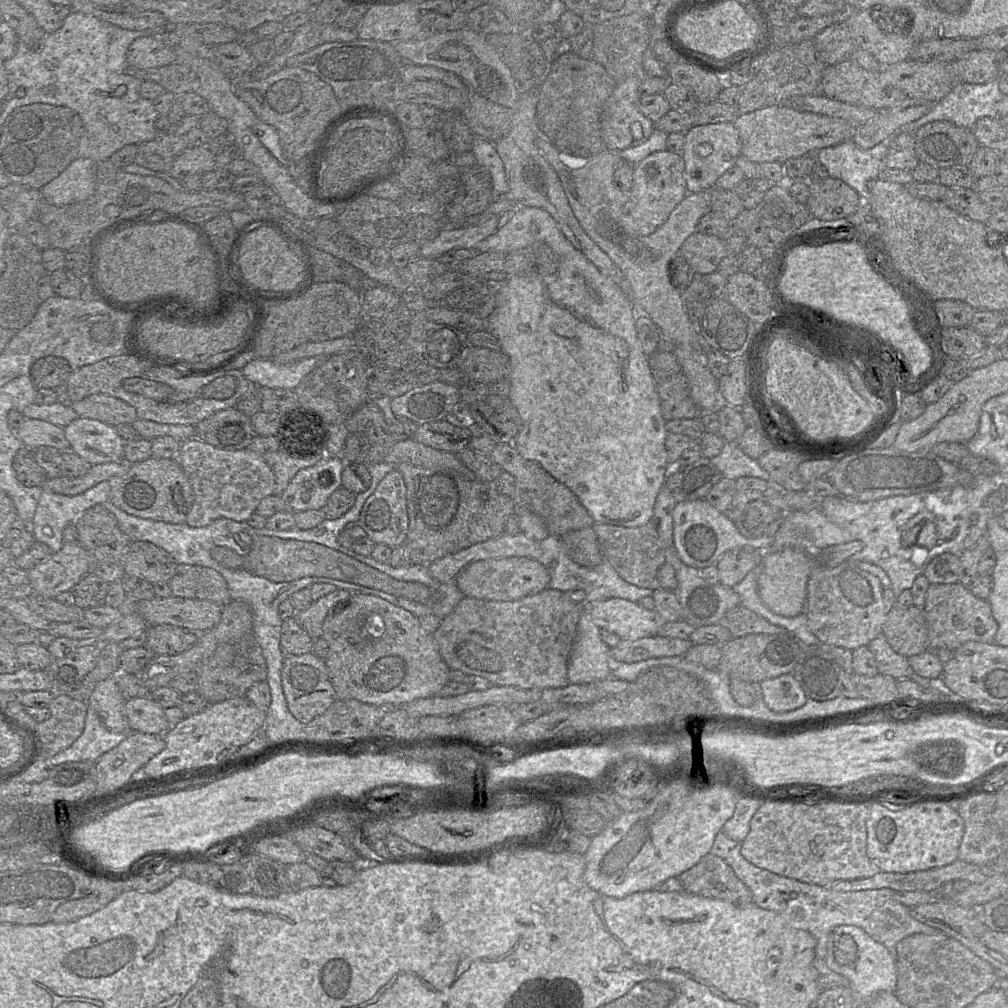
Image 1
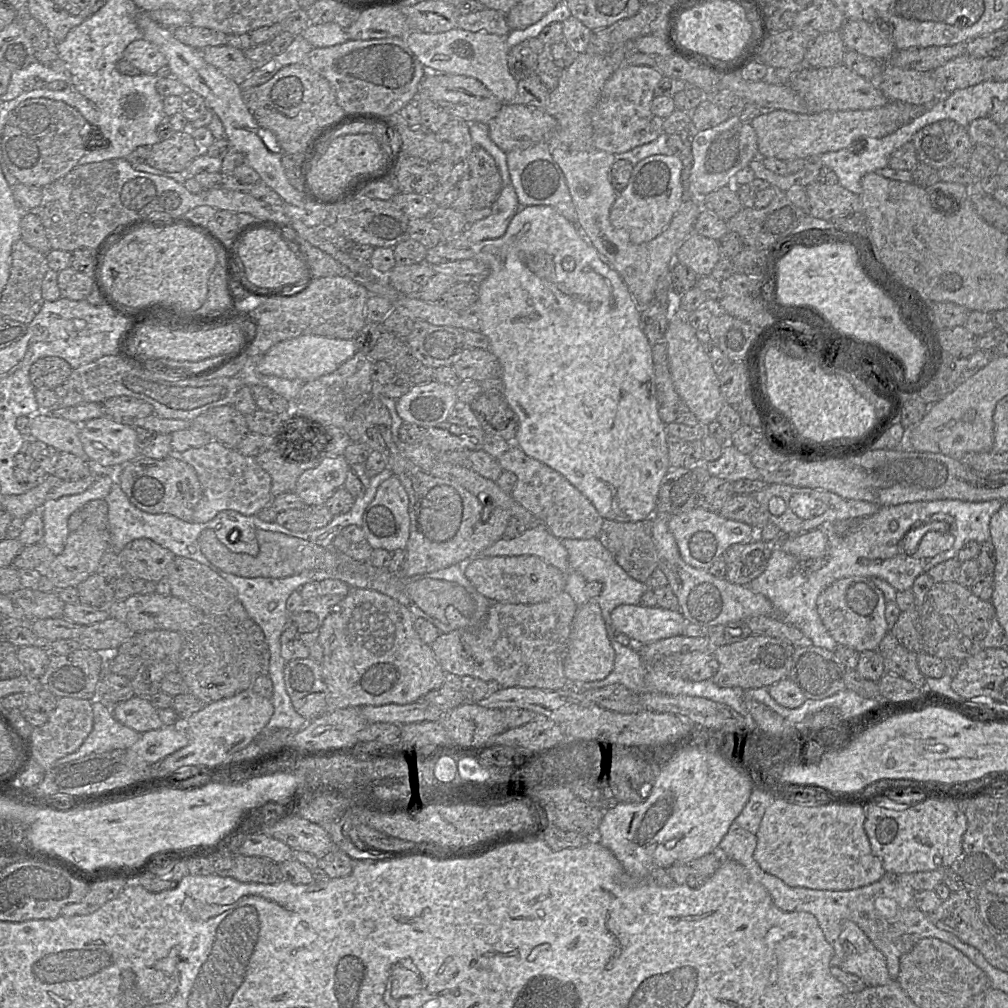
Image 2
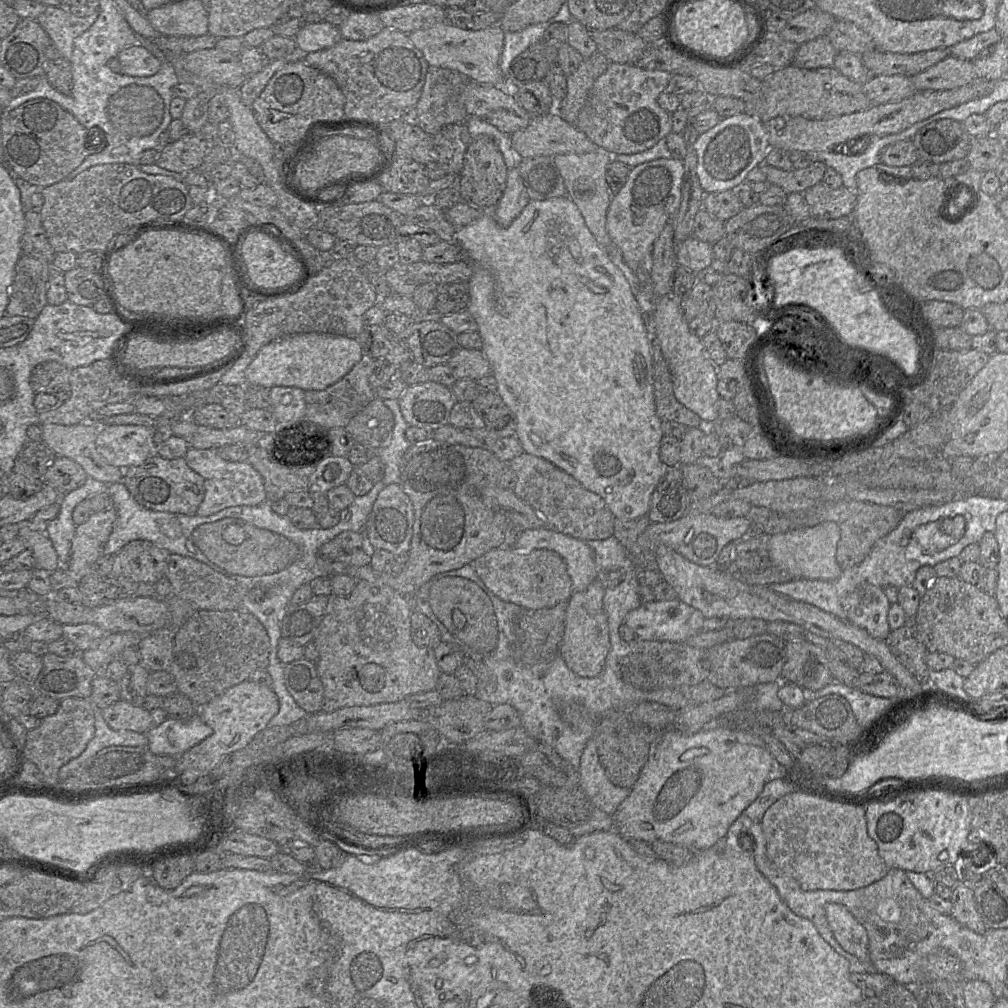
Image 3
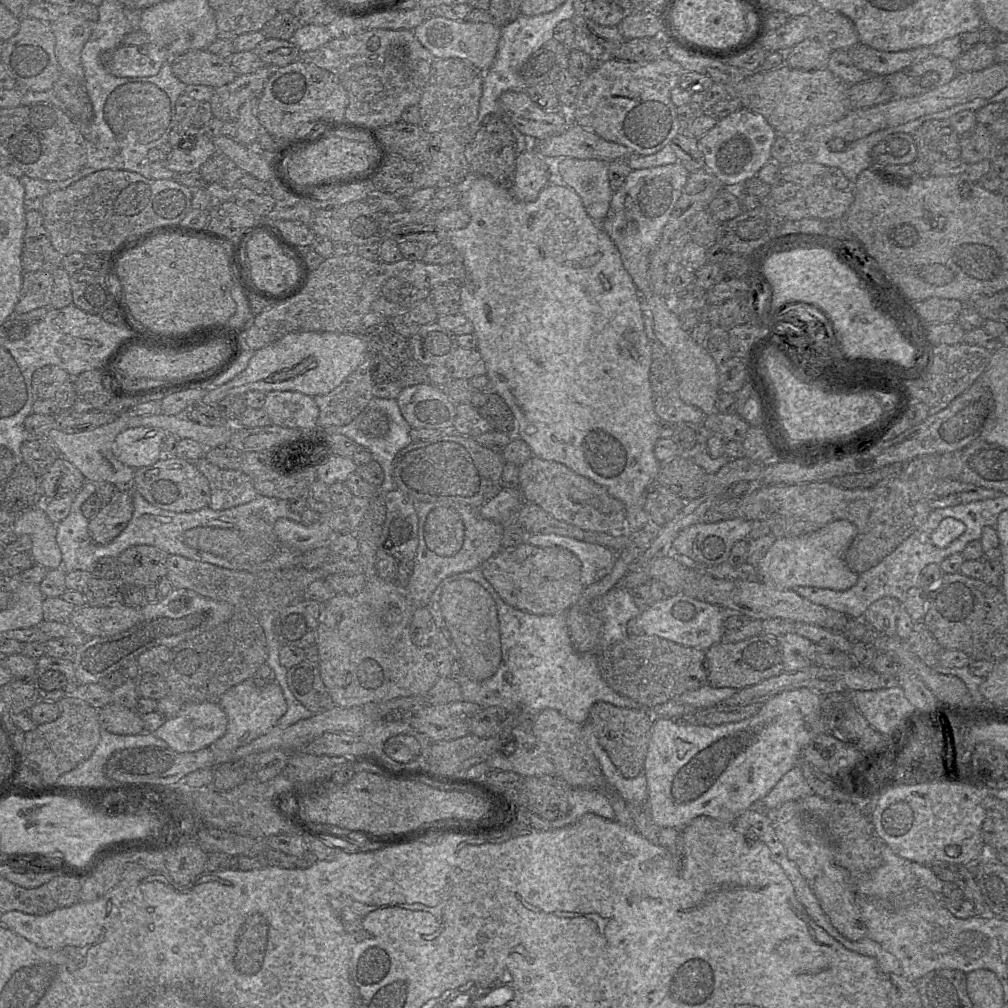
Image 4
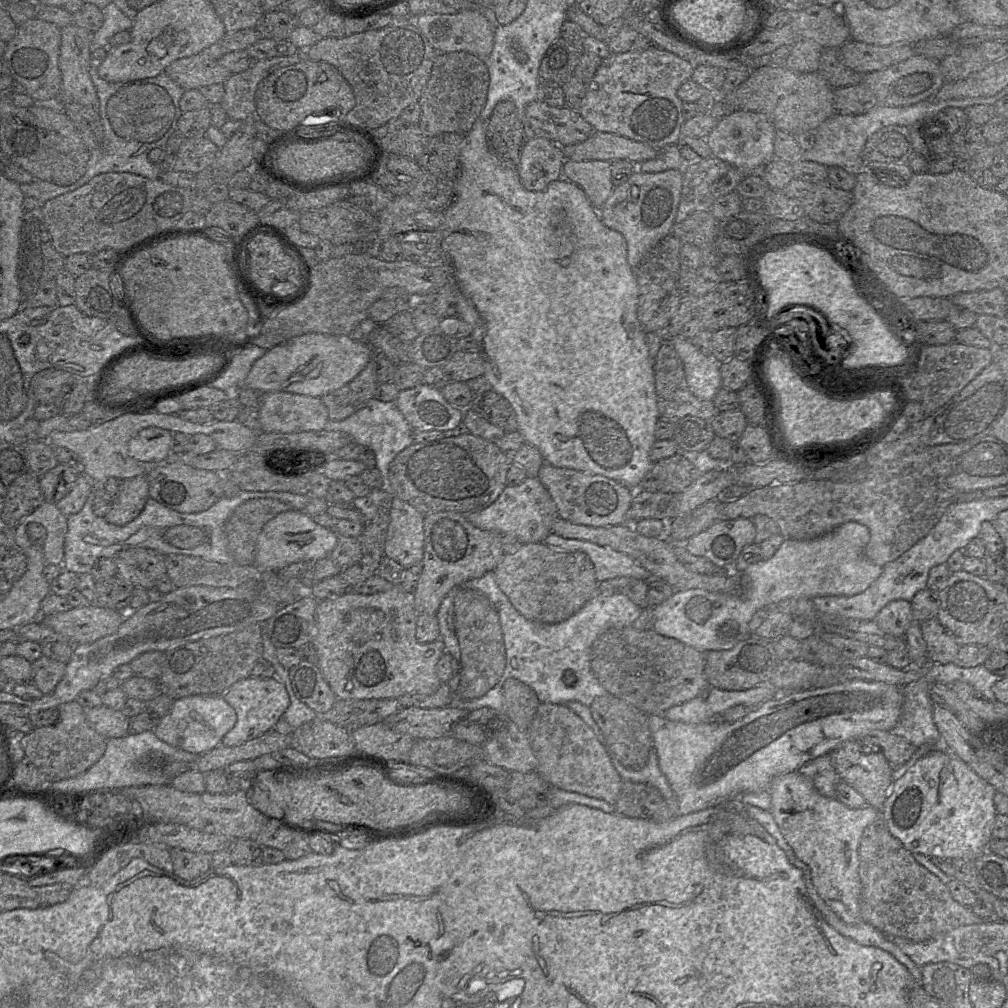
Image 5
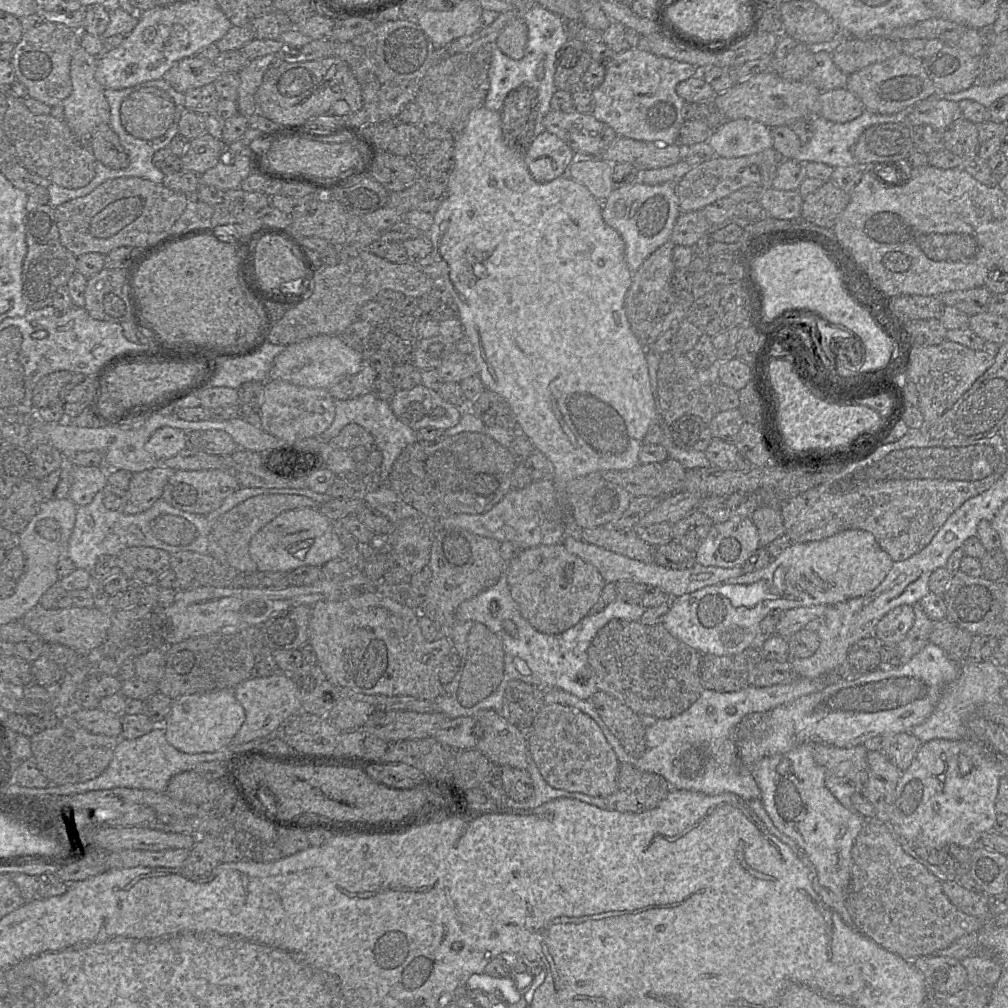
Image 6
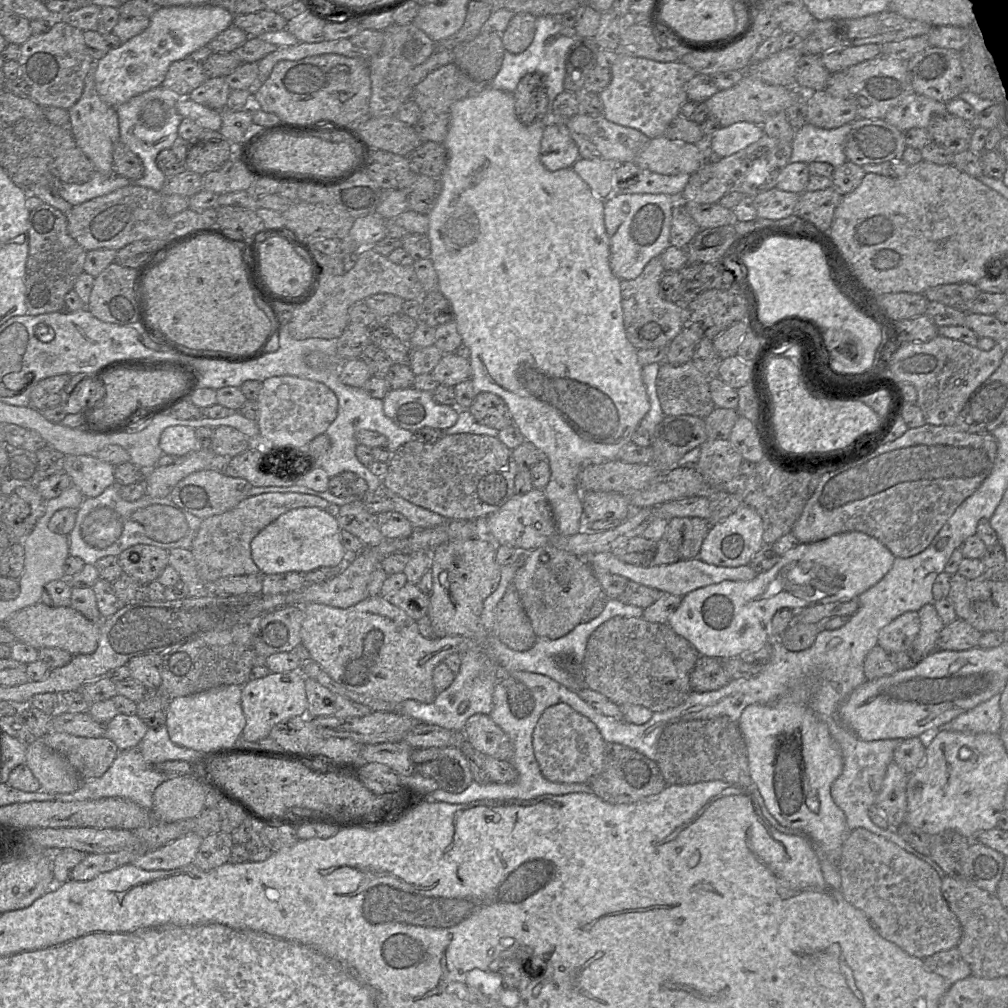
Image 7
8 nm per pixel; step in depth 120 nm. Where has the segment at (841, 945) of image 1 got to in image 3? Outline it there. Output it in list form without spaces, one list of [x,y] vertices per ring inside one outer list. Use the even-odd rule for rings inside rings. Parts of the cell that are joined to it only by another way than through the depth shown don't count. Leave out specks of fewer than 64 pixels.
[[[837,903],[826,904],[825,914],[840,946],[862,963],[870,962],[867,931],[853,914],[845,906]]]

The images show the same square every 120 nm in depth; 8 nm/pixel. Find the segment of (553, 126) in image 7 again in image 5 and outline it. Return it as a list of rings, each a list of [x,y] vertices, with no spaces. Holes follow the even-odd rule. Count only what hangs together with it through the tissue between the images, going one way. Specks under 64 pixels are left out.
[[[541,137],[527,139],[517,168],[523,187],[532,192],[543,191],[558,179],[565,160],[562,147],[556,143]]]

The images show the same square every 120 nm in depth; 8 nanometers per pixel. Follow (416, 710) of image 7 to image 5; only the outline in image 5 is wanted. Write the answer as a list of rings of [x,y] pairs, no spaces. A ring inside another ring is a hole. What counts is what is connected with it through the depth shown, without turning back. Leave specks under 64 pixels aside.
[[[493,571],[459,584],[444,597],[436,613],[440,639],[445,645],[445,650],[460,664],[459,672],[447,682],[451,691],[450,706],[470,712],[490,708],[504,714],[503,687],[509,678],[517,679],[532,688],[541,704],[580,702],[590,706],[595,698],[608,694],[591,670],[593,642],[601,631],[608,627],[631,626],[642,611],[643,609],[623,592],[612,595],[597,592],[566,620],[555,624],[538,623],[525,618],[515,609],[496,583]]]

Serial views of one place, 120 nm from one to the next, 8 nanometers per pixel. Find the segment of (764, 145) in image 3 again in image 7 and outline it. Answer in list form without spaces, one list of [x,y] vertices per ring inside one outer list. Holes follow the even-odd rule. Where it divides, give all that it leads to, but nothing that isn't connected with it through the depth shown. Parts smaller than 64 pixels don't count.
[[[737,122],[722,127],[711,139],[706,140],[706,144],[712,152],[723,158],[743,150],[763,136],[764,131],[761,125]]]

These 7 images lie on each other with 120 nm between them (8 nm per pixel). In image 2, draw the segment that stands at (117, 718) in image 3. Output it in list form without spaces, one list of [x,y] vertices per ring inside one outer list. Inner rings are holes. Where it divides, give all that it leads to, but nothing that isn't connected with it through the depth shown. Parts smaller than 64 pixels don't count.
[[[135,695],[129,700],[109,706],[120,723],[140,734],[164,726],[157,709],[146,698]]]

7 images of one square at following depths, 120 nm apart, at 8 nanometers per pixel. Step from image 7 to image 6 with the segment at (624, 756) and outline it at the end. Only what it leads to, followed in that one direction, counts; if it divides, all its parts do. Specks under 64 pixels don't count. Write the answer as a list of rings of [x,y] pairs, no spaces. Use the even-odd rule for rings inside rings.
[[[619,762],[616,789],[606,797],[607,810],[641,813],[655,808],[671,790],[666,779],[658,774]]]

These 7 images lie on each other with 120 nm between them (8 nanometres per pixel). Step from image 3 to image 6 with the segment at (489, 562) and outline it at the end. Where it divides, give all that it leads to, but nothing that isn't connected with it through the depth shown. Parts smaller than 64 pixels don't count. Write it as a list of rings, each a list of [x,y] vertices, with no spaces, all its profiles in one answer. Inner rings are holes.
[[[562,543],[521,549],[515,558],[506,563],[506,570],[511,596],[522,616],[537,631],[545,634],[561,633],[589,614],[606,583],[596,567],[568,552]]]

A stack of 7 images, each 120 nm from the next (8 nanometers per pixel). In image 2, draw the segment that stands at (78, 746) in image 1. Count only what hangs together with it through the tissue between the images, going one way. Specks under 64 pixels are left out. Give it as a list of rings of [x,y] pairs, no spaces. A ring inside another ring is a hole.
[[[101,699],[92,700],[93,728],[82,745],[73,753],[56,761],[68,763],[91,753],[128,749],[135,744],[140,733],[120,723],[112,714],[111,706]]]

